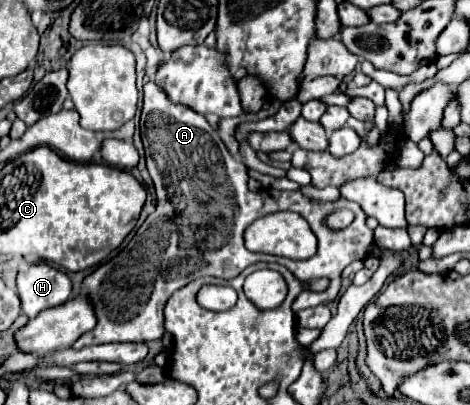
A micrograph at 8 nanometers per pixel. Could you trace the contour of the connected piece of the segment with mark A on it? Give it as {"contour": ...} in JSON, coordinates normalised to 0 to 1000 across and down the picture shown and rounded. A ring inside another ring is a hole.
{"contour":[[[311,202],[306,207],[306,267],[302,267],[302,291],[298,291],[298,321],[302,321],[302,351],[311,370],[311,410],[315,425],[328,444],[332,464],[332,519],[311,538],[311,548],[289,568],[281,593],[264,617],[255,617],[251,632],[217,652],[209,667],[200,667],[183,691],[179,691],[179,716],[187,721],[191,741],[200,741],[200,765],[209,775],[209,800],[196,820],[183,820],[170,830],[170,840],[153,854],[162,864],[187,854],[187,849],[230,849],[230,844],[323,844],[323,840],[345,840],[349,830],[349,756],[362,731],[396,706],[400,696],[426,686],[426,681],[460,681],[489,691],[506,681],[519,662],[528,662],[540,647],[566,642],[566,647],[591,647],[609,657],[630,686],[702,686],[706,701],[694,721],[668,726],[668,721],[643,721],[634,731],[634,746],[621,751],[621,770],[634,775],[660,756],[694,751],[706,746],[728,706],[728,667],[753,647],[753,642],[774,642],[783,607],[791,602],[791,573],[774,553],[779,533],[770,514],[753,499],[740,499],[723,489],[719,499],[664,499],[638,474],[591,474],[591,469],[557,469],[557,474],[532,474],[523,449],[528,449],[528,425],[515,400],[498,395],[489,375],[481,370],[477,351],[468,346],[464,326],[438,301],[434,286],[417,281],[404,267],[391,262],[370,262],[353,232],[328,207]],[[719,514],[740,514],[753,523],[753,548],[732,563],[732,568],[706,568],[689,553],[698,538],[698,523],[715,523]],[[600,519],[621,519],[638,528],[664,563],[664,573],[677,588],[677,622],[655,637],[655,642],[609,642],[596,632],[557,632],[540,627],[519,607],[519,563],[536,553],[536,543],[549,543],[566,528],[579,523],[600,523]]]}

